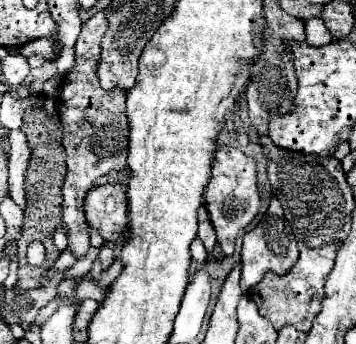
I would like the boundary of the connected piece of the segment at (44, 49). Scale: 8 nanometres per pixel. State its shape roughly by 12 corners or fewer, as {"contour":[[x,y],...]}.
{"contour":[[48,38],[32,40],[20,48],[26,58],[40,54],[44,60],[56,60],[54,42]]}

